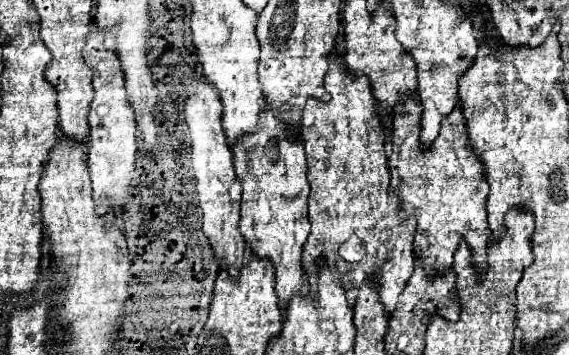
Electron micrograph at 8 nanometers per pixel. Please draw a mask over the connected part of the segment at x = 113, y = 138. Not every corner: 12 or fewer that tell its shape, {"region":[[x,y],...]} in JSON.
{"region":[[95,27],[89,171],[97,213],[123,209],[137,125],[117,53]]}

